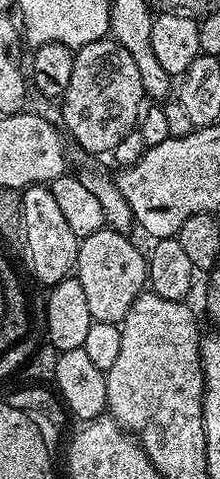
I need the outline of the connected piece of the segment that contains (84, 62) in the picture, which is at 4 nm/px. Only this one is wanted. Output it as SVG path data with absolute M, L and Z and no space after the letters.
M115 39L89 42L75 52L69 90L61 98L61 124L65 132L67 127L66 135L71 135L85 151L114 153L117 142L125 134L136 131L143 103L145 97L137 62L133 62L133 54Z

